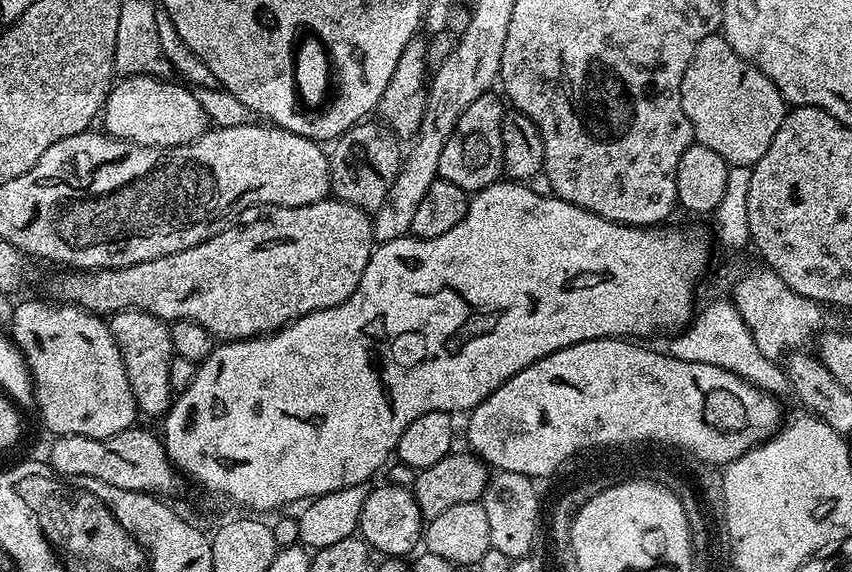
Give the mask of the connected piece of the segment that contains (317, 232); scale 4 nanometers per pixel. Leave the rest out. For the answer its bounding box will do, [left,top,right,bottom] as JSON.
[56,198,373,342]

